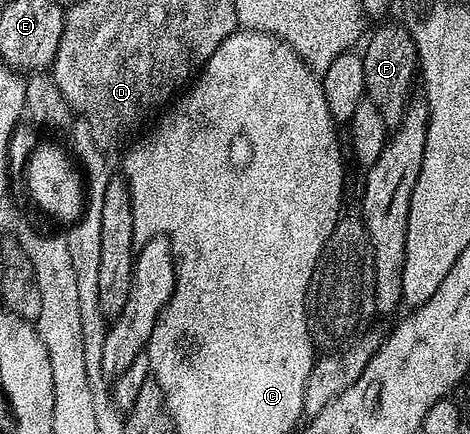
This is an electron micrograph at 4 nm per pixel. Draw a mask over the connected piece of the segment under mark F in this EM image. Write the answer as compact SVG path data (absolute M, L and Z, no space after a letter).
M401 22L386 23L378 27L365 40L366 51L361 52L364 65L365 94L380 109L384 117L384 125L387 129L393 129L400 125L404 117L406 104L412 98L410 86L415 86L416 76L419 74L418 50L408 33L408 29Z

